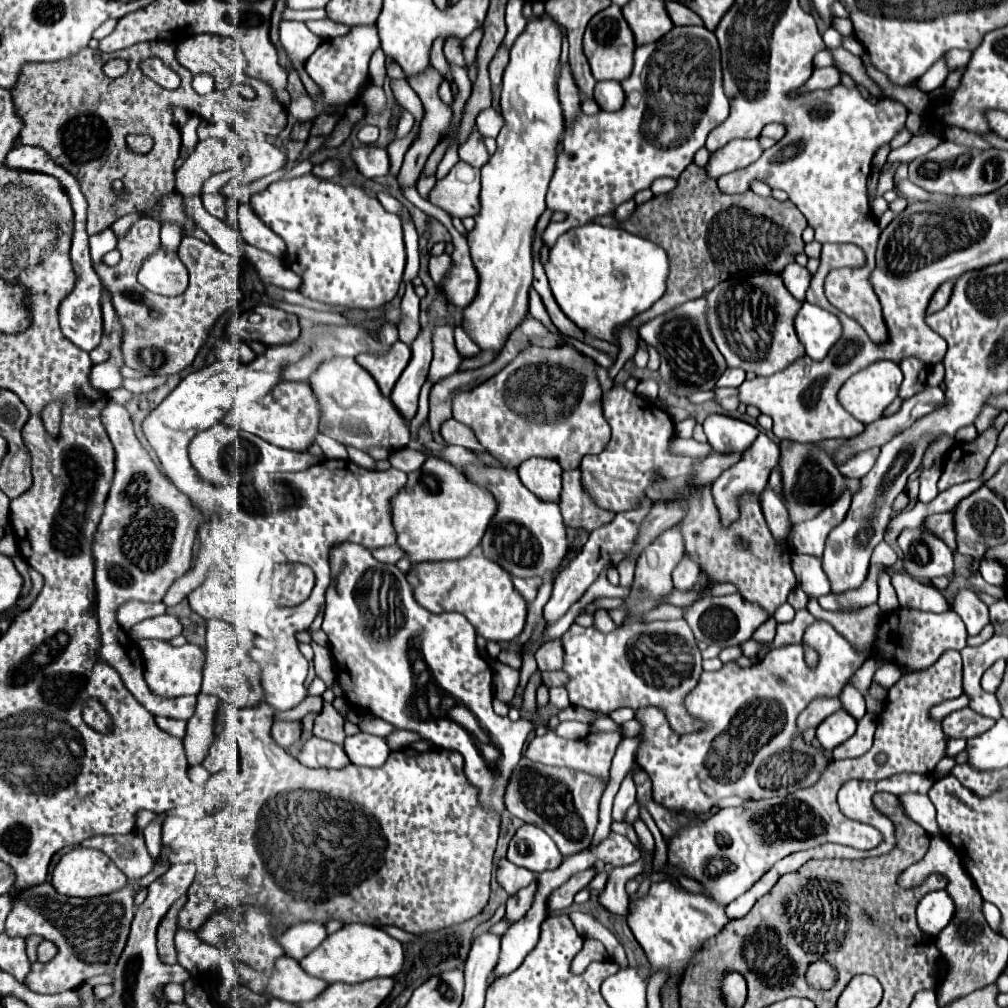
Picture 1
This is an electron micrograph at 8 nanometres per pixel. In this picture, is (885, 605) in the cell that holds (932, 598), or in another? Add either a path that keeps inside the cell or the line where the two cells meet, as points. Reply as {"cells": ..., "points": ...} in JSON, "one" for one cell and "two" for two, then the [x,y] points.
{"cells":"two","points":[[891,575],[892,585],[896,590],[896,595],[898,595],[898,603],[900,604],[899,608]]}

